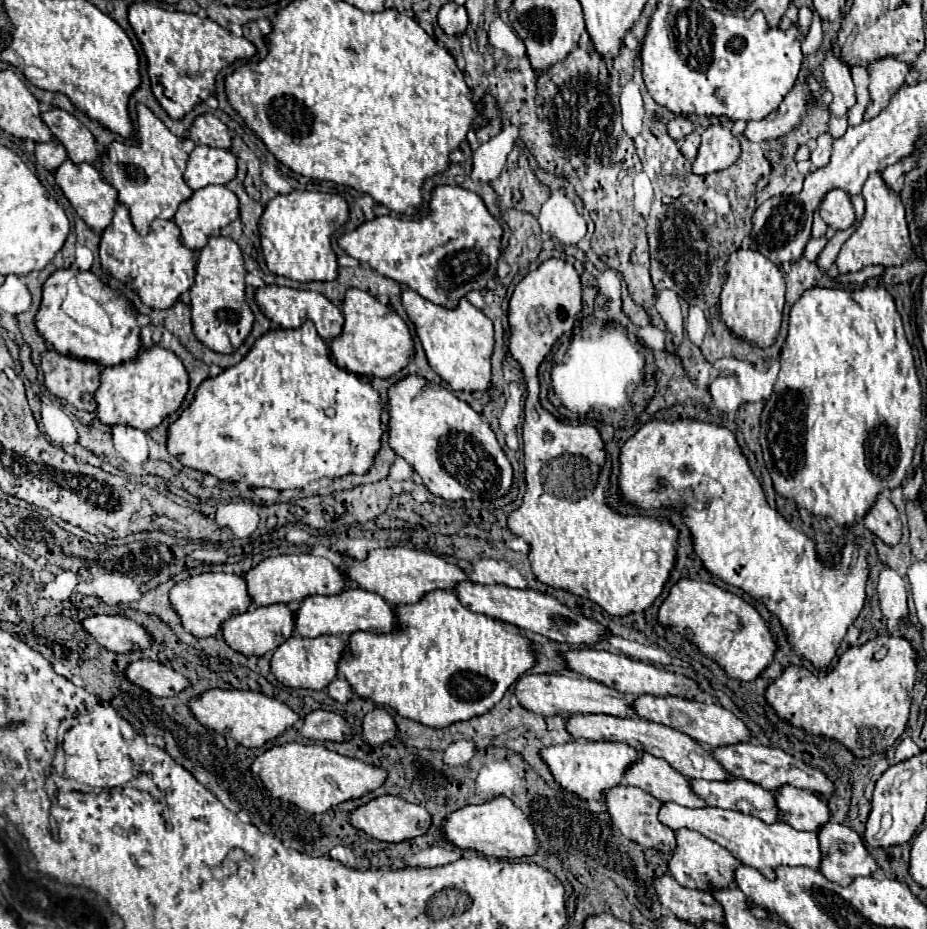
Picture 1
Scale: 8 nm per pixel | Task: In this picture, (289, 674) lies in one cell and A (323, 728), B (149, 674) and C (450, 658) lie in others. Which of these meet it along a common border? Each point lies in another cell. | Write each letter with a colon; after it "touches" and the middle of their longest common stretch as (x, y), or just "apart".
A: apart
B: apart
C: touches (341, 656)

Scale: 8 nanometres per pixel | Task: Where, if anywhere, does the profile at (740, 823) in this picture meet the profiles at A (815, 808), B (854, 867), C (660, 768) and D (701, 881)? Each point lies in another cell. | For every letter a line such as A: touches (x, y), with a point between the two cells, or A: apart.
A: touches (795, 828)
B: touches (819, 849)
C: touches (684, 805)
D: touches (711, 841)

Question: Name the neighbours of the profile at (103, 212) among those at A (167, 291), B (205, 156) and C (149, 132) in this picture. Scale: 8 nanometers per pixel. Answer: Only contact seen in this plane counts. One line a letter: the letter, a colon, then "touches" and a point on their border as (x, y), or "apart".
A: touches (112, 216)
B: apart
C: touches (107, 182)

